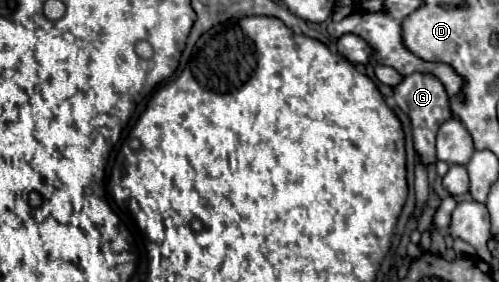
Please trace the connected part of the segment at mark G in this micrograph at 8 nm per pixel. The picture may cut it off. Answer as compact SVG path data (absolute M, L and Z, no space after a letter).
M412 73L408 77L402 77L402 81L398 85L392 87L394 91L394 99L398 103L398 107L410 117L412 121L412 131L414 131L414 147L416 151L422 155L422 163L434 163L436 161L436 149L434 149L434 141L436 141L436 133L440 123L444 123L446 119L450 119L450 101L448 95L442 87L442 83L434 77L434 75L424 75L424 73Z

